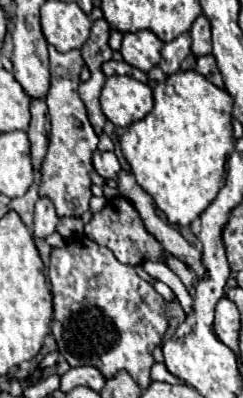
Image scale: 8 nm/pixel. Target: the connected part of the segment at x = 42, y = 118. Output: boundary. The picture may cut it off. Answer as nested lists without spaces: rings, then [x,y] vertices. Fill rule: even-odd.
[[[41,98],[31,100],[31,124],[29,124],[29,140],[31,140],[31,158],[33,168],[39,170],[43,162],[43,154],[47,154],[49,142],[49,118],[47,118],[47,104]]]

